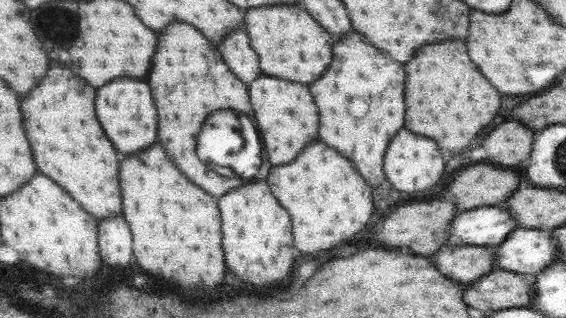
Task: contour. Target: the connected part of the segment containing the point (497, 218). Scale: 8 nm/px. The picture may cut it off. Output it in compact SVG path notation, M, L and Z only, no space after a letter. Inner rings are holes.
M486 205L459 213L447 230L451 243L491 249L504 243L516 228L518 221L505 205Z

